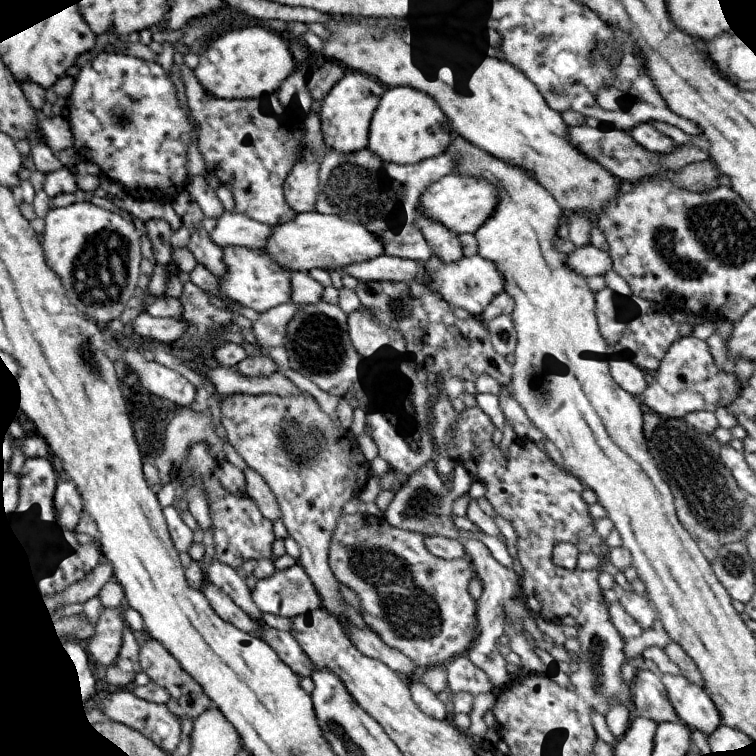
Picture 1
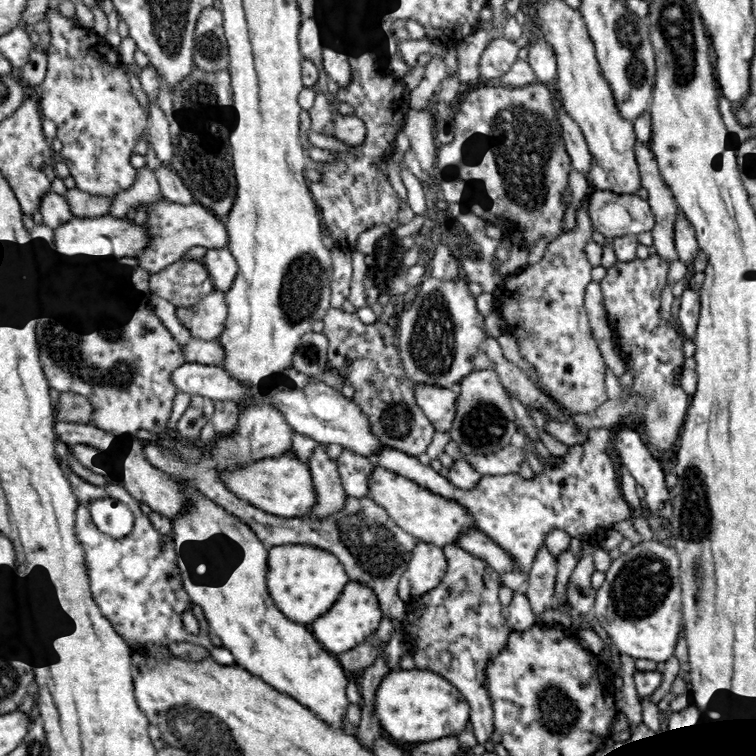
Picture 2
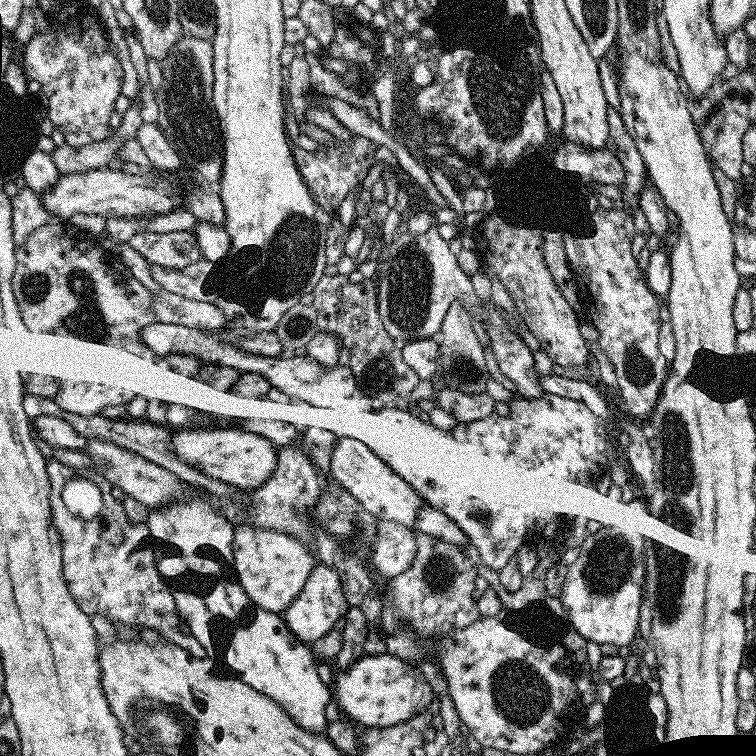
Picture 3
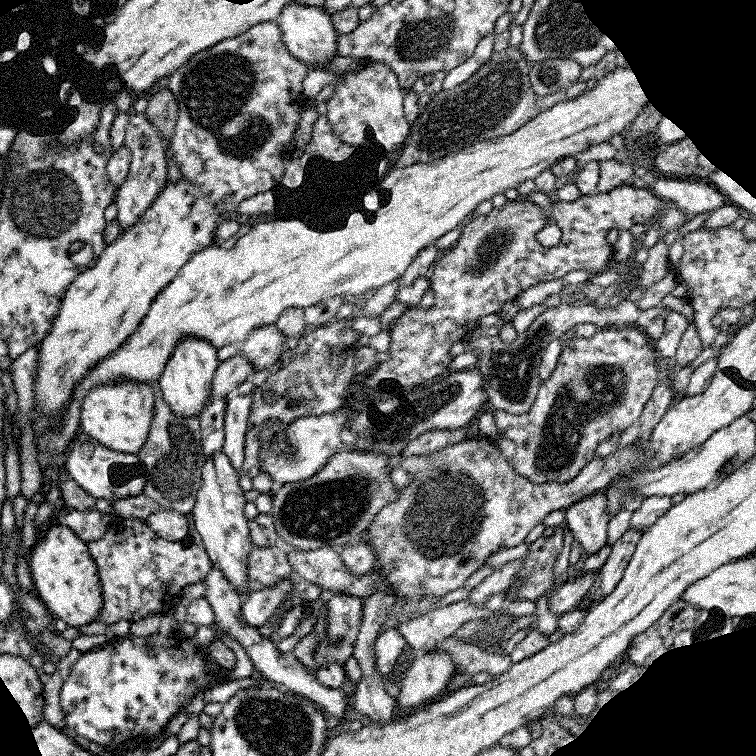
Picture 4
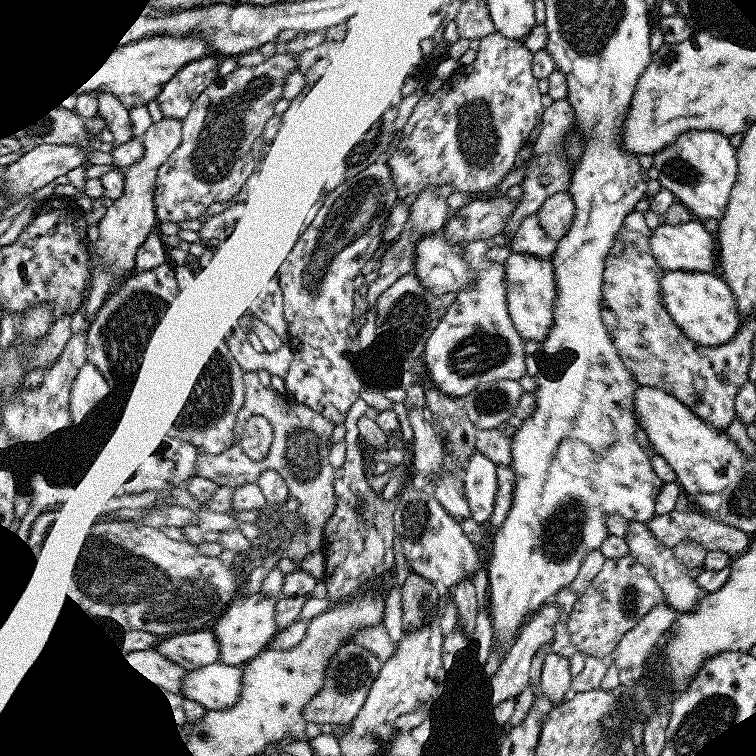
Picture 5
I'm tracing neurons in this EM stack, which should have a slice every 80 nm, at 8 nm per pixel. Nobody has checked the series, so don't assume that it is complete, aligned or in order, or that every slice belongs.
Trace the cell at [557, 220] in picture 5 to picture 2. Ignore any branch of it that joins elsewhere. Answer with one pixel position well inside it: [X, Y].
[427, 565]

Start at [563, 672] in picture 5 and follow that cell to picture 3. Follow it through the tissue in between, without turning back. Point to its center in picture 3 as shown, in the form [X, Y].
[40, 173]

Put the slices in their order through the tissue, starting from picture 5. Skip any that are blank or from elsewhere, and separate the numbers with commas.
5, 3, 2, 1, 4

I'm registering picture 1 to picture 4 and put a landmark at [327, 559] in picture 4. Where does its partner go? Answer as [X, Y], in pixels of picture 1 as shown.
[271, 343]

